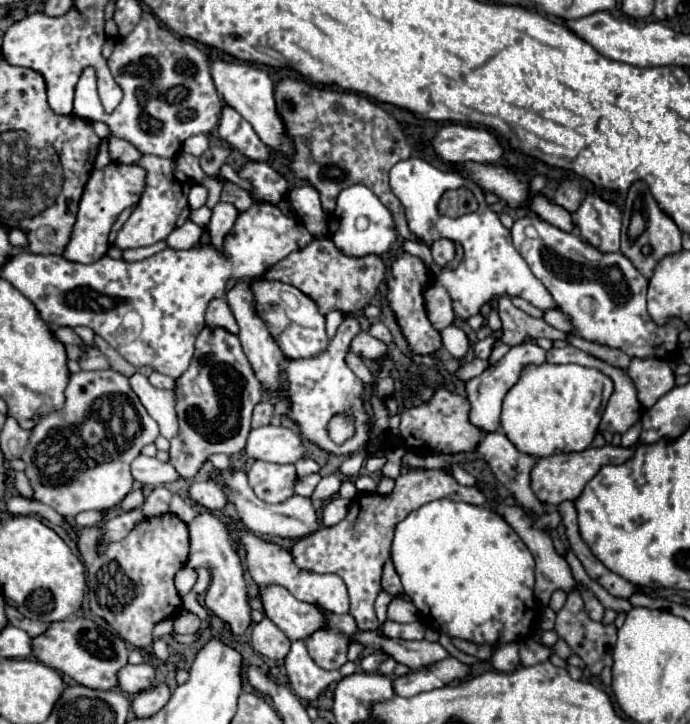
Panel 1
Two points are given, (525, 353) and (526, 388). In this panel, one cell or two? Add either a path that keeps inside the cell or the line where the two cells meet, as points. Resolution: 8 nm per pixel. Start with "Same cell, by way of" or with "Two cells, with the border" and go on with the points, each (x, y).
Two cells, with the border (501, 429), (501, 407), (506, 394), (513, 388), (513, 385), (517, 384), (521, 373), (529, 365), (542, 365), (545, 363)

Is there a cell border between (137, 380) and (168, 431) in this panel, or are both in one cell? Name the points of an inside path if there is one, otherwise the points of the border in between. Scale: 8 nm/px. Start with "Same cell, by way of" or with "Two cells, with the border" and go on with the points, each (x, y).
Same cell, by way of (161, 404)

